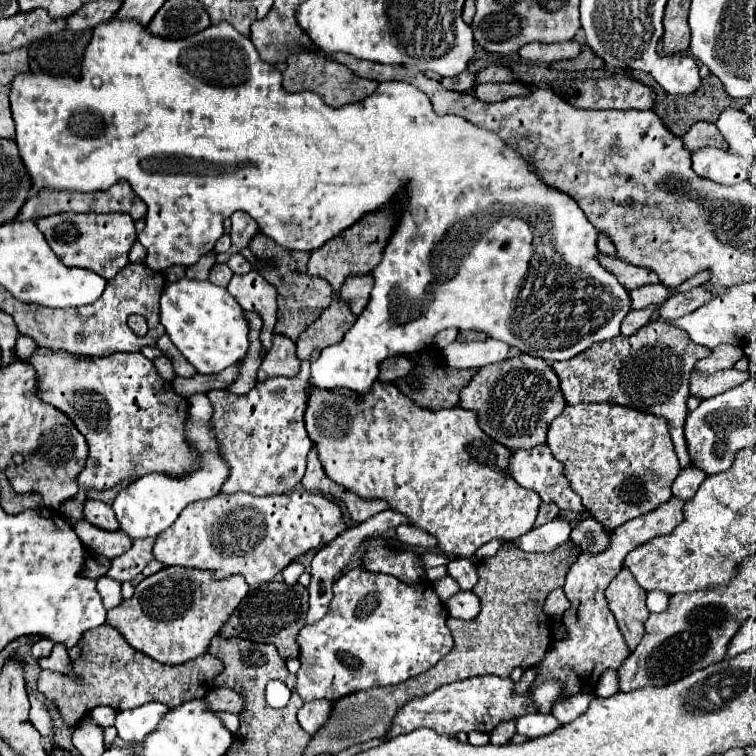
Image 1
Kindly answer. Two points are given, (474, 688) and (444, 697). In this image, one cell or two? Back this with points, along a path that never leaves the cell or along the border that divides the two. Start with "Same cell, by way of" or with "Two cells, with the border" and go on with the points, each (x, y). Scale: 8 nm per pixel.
Same cell, by way of (458, 696)

